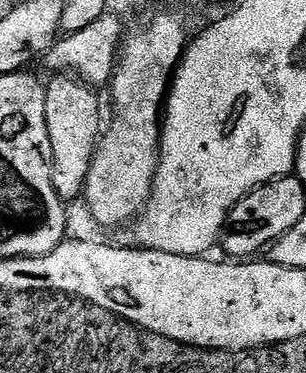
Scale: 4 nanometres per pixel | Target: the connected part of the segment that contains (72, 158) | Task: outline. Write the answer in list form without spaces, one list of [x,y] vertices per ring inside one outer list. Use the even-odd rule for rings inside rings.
[[[66,73],[56,74],[46,80],[47,100],[45,101],[45,125],[49,129],[49,145],[53,149],[53,161],[51,172],[53,173],[53,189],[64,201],[79,199],[83,193],[83,186],[87,184],[89,177],[89,165],[95,156],[95,148],[99,145],[101,138],[101,123],[99,127],[99,99],[96,88],[89,87],[76,79],[74,75]]]

